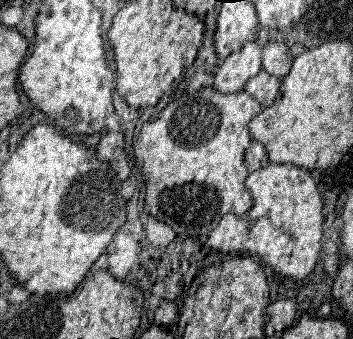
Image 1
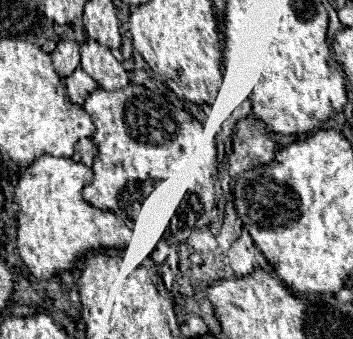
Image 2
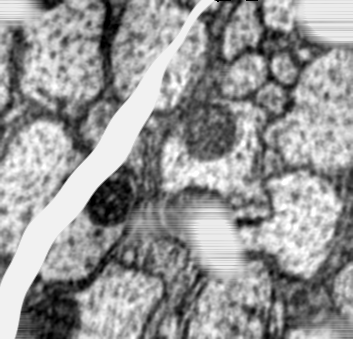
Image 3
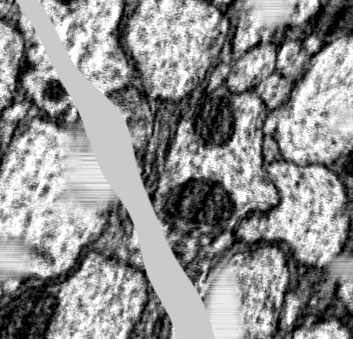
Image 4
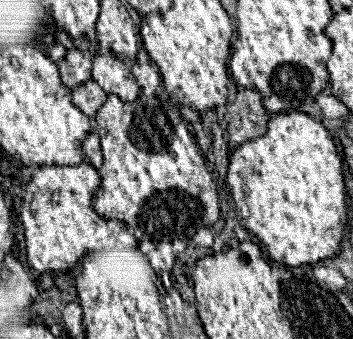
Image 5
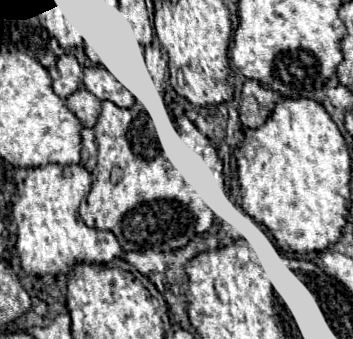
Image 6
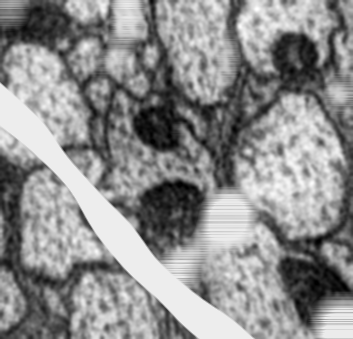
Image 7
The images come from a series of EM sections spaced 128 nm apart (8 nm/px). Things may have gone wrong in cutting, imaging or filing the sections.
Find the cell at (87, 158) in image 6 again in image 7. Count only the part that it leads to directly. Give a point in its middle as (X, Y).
(100, 141)

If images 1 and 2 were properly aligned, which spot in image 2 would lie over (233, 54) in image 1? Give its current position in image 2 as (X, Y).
(105, 48)

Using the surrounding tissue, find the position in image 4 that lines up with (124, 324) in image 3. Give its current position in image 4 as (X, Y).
(105, 328)

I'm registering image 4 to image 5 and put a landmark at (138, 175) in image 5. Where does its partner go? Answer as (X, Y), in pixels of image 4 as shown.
(230, 168)

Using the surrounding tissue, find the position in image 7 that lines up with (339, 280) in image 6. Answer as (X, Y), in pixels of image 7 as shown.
(337, 279)

